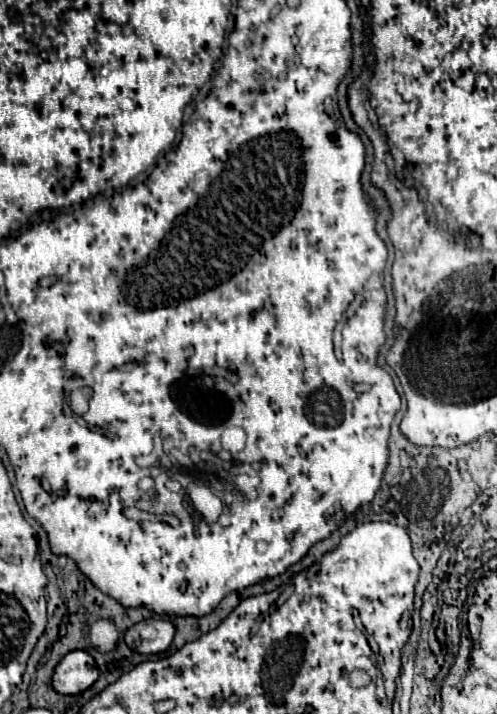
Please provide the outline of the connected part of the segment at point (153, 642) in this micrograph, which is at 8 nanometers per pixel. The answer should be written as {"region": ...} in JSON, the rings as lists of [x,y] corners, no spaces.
{"region":[[[143,619],[125,631],[125,643],[129,649],[141,655],[155,655],[169,649],[175,637],[175,627],[167,619]]]}

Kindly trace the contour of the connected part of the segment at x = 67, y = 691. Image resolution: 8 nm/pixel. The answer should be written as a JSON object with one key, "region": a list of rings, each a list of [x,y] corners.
{"region":[[[69,651],[55,667],[53,687],[63,695],[77,695],[89,689],[99,679],[95,659],[87,651]]]}

